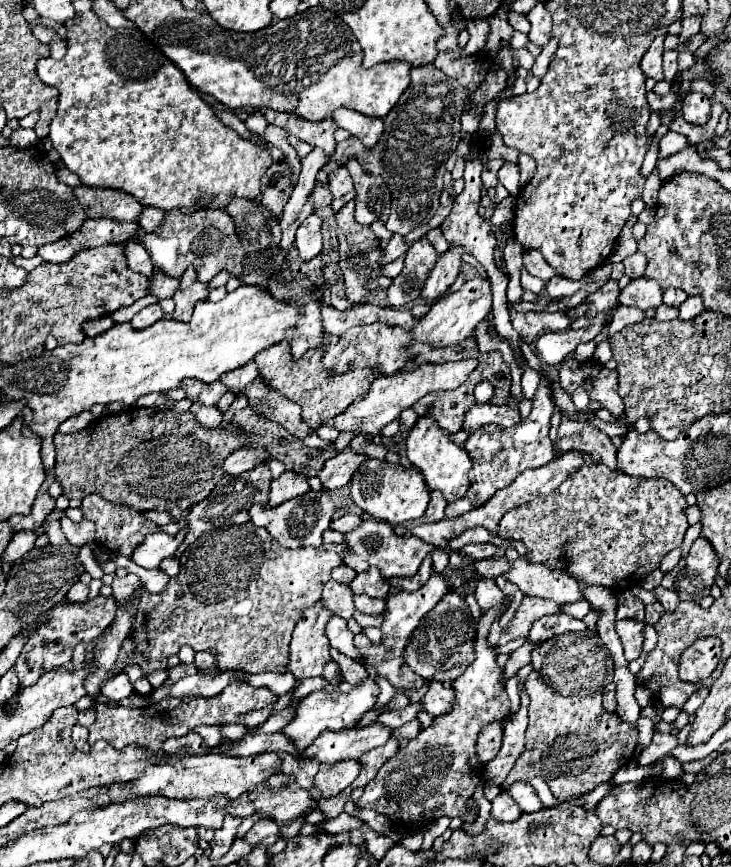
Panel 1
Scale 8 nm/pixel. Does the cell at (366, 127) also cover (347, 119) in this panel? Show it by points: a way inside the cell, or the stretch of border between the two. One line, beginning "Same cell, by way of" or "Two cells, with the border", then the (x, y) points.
Same cell, by way of (358, 122)

